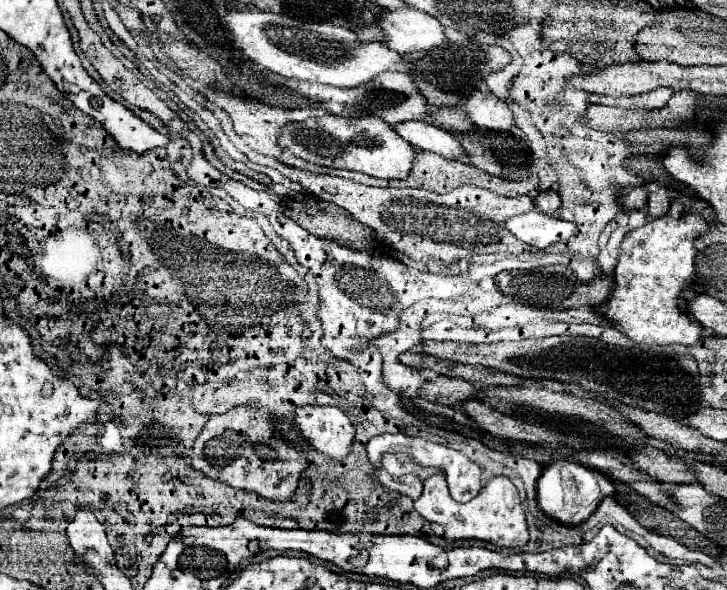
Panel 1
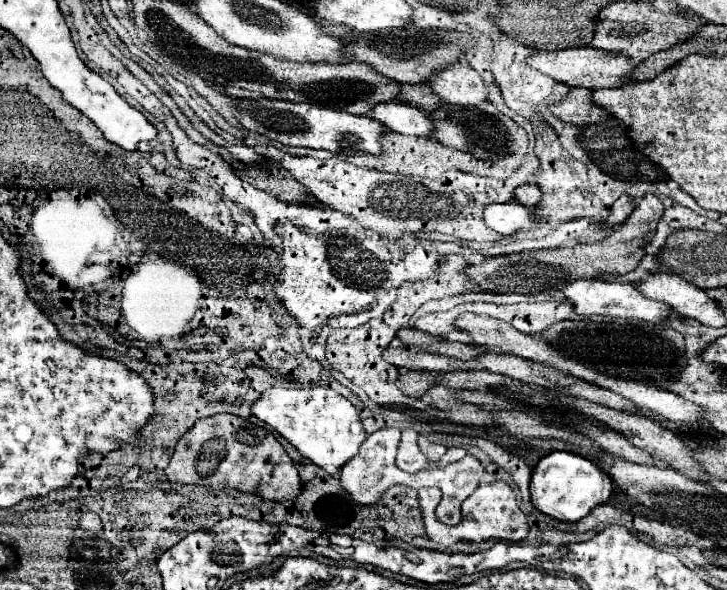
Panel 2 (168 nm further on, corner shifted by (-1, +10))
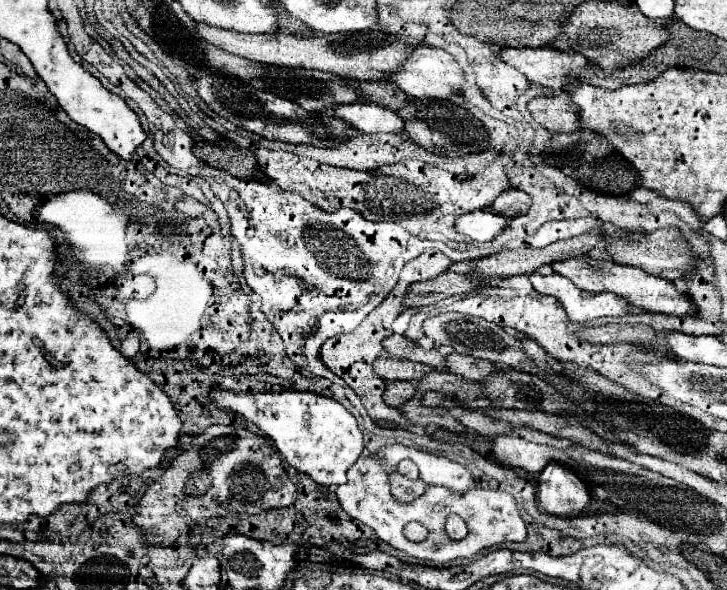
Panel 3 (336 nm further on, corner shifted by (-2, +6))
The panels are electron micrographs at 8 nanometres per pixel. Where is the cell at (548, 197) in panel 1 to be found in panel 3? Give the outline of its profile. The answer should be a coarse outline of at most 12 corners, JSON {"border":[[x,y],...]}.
{"border":[[504,190],[492,212],[514,218],[526,214],[532,200],[522,190]]}

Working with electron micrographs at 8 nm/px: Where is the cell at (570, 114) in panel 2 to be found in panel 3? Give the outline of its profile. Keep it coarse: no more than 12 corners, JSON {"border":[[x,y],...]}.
{"border":[[568,94],[528,102],[550,132],[576,132],[578,108]]}

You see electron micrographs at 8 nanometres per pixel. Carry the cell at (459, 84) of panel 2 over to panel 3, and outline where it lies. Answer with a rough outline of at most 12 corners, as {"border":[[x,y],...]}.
{"border":[[422,44],[384,80],[414,98],[446,100],[464,74],[452,54]]}

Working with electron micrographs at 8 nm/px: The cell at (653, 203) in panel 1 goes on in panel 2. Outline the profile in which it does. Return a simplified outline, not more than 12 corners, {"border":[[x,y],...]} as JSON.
{"border":[[639,200],[609,238],[487,258],[481,290],[537,294],[623,276],[643,258],[663,202]]}

